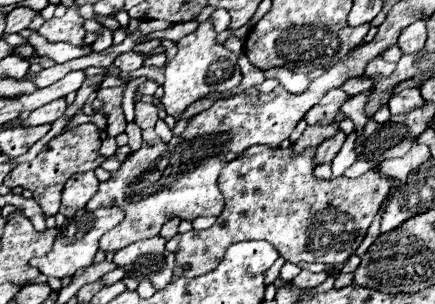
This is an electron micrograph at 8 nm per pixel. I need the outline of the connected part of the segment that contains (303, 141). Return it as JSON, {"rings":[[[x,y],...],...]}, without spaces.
{"rings":[[[332,122],[332,124],[328,124],[328,126],[320,126],[320,128],[308,126],[308,128],[304,130],[304,134],[292,144],[292,154],[298,156],[298,154],[302,154],[302,152],[308,150],[308,148],[320,146],[324,140],[328,140],[330,136],[334,136],[336,130],[338,130],[336,122]]]}

